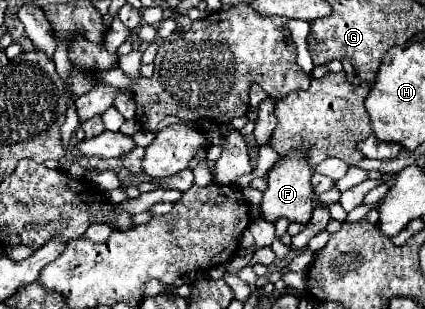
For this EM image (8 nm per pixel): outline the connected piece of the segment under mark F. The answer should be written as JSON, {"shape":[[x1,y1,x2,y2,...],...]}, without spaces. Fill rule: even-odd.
{"shape":[[291,151,287,159,279,159,277,165,267,175,267,189,263,191,263,199,261,199,263,219,275,223,277,219,285,217,291,223,307,223,311,219,313,197,315,197,315,193,309,187,311,185,309,179,311,179,311,167,307,159,303,159,303,153]]}

